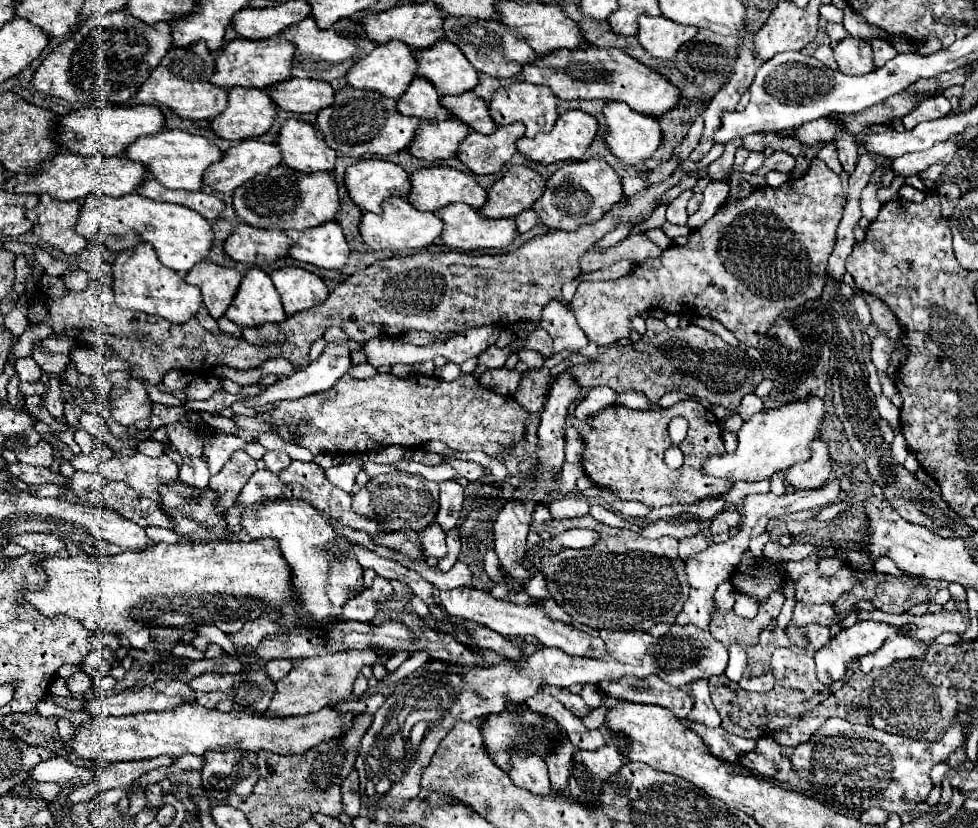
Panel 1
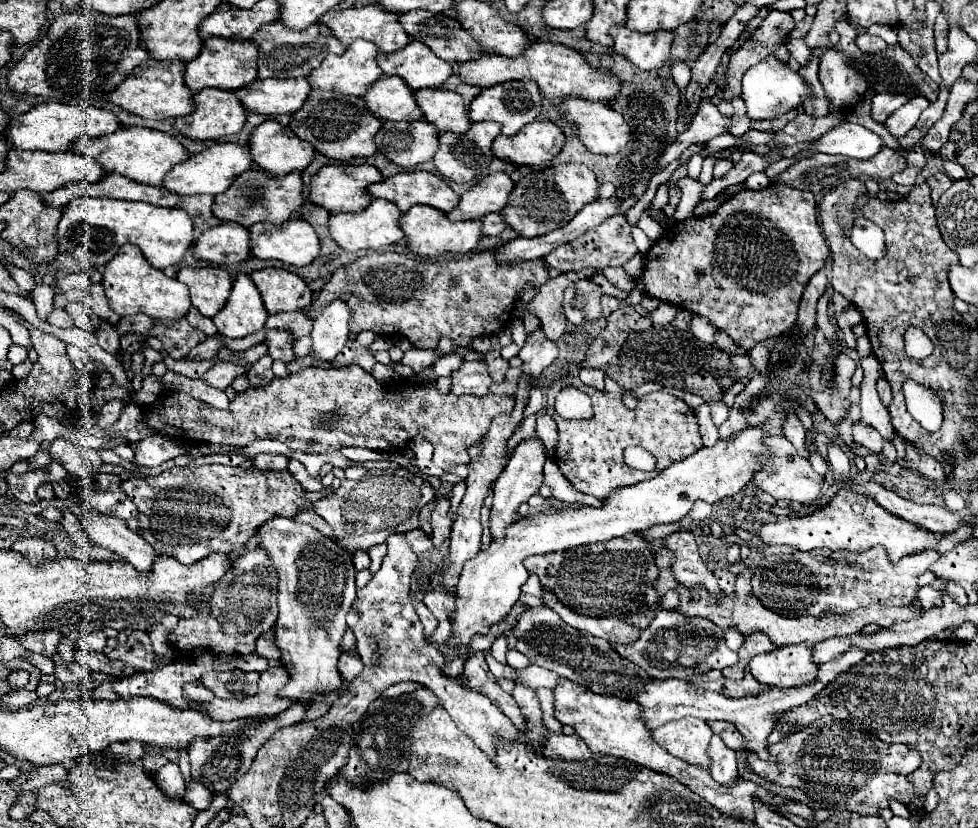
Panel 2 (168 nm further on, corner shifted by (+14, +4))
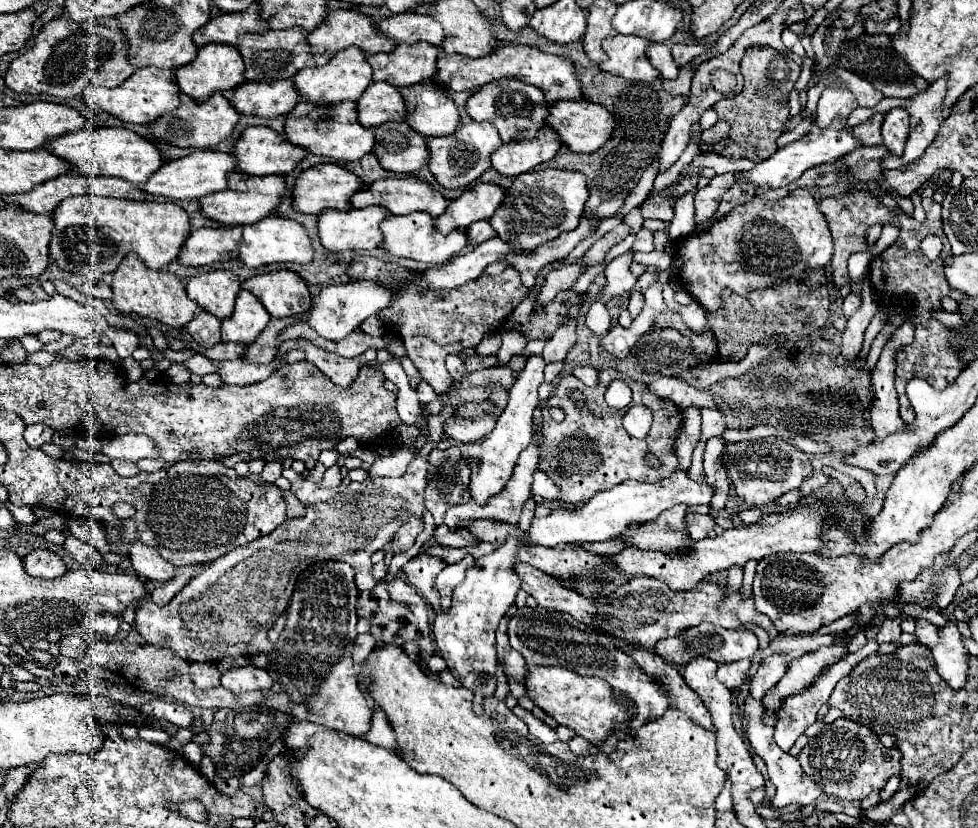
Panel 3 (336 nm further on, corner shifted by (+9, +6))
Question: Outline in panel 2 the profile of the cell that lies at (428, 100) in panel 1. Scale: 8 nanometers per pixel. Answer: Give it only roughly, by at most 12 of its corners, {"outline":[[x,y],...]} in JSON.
{"outline":[[382,76],[362,96],[380,120],[418,120],[414,92]]}

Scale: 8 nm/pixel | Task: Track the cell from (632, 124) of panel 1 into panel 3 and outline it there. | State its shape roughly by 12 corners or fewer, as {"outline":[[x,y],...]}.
{"outline":[[561,100],[547,124],[573,152],[595,152],[615,116],[589,100]]}

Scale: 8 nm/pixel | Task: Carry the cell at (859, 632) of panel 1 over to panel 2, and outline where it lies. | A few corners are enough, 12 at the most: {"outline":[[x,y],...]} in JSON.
{"outline":[[784,646],[750,660],[774,688],[816,678],[812,646]]}

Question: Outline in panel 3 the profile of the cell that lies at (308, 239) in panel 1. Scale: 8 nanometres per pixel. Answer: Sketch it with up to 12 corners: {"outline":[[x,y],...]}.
{"outline":[[279,216],[243,226],[239,258],[249,268],[309,264],[309,232]]}

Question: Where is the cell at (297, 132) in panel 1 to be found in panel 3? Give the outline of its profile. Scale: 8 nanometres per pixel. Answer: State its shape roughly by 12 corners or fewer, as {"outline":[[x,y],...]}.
{"outline":[[249,126],[233,154],[255,176],[285,176],[307,156],[267,126]]}

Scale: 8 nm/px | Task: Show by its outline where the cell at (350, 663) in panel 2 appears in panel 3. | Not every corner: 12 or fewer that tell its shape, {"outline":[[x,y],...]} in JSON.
{"outline":[[359,634],[353,646],[353,662],[361,666],[371,654],[375,640]]}

